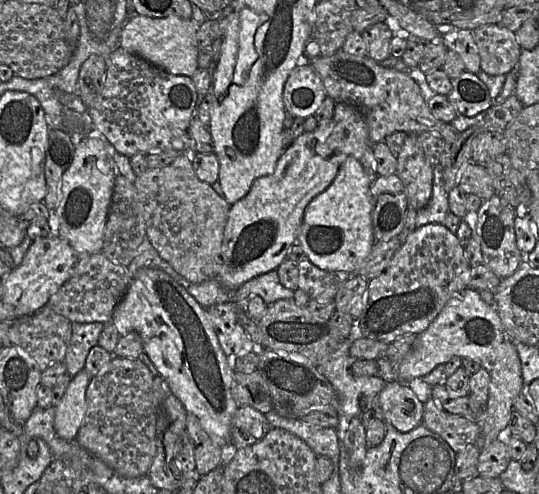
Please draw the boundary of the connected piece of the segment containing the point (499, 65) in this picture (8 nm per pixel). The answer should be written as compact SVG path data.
M487 24L472 31L478 47L481 71L506 75L516 70L521 47L515 33L498 24Z

